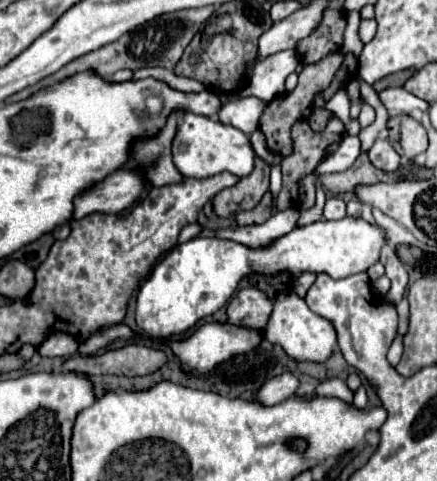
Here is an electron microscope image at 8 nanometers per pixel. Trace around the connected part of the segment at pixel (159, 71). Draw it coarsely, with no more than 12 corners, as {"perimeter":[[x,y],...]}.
{"perimeter":[[147,67],[133,73],[133,79],[153,77],[183,93],[205,89],[199,81],[179,77],[163,67]]}

